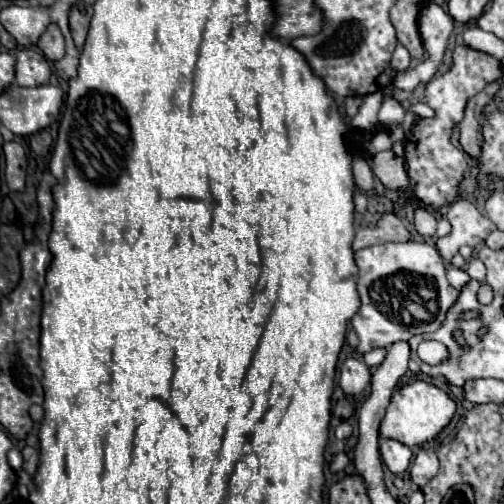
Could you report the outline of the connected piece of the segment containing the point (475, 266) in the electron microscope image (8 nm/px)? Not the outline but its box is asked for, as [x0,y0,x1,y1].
[466,257,486,281]

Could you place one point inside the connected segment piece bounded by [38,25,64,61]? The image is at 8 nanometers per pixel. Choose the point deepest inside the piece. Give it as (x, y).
(53, 48)

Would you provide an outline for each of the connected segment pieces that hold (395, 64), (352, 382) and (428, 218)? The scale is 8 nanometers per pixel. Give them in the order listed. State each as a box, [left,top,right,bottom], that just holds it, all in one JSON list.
[[390,45,410,75],[340,359,370,395],[414,205,436,235]]

